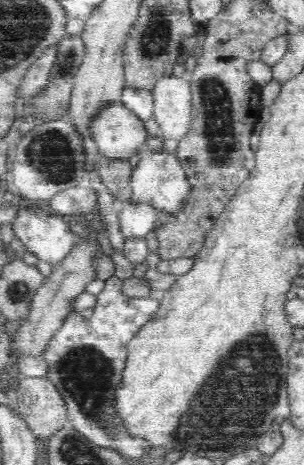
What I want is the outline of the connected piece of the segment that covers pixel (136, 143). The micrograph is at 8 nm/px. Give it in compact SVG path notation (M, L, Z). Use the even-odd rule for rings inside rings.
M119 101L112 103L92 123L92 139L98 153L109 159L128 160L148 152L145 121Z

